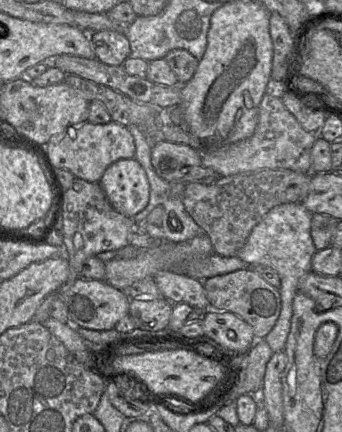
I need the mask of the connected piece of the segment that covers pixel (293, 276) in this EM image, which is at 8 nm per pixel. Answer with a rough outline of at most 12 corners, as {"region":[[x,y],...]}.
{"region":[[272,208],[236,257],[280,277],[281,311],[264,338],[283,351],[299,281],[316,253],[312,213]]}

